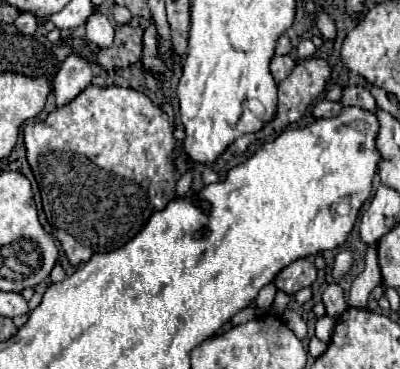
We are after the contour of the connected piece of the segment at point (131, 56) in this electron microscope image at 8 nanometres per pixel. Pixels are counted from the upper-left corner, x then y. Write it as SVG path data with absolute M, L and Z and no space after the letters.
M139 22L117 26L113 44L93 52L97 66L109 72L109 70L123 70L141 62L141 36L143 26Z

